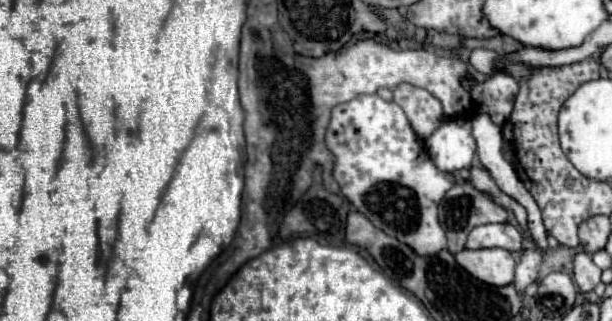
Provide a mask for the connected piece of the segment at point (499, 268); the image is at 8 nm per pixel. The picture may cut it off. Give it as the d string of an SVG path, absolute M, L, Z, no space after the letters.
M503 248L461 250L455 254L459 266L463 266L473 278L491 284L505 286L513 282L513 256Z

